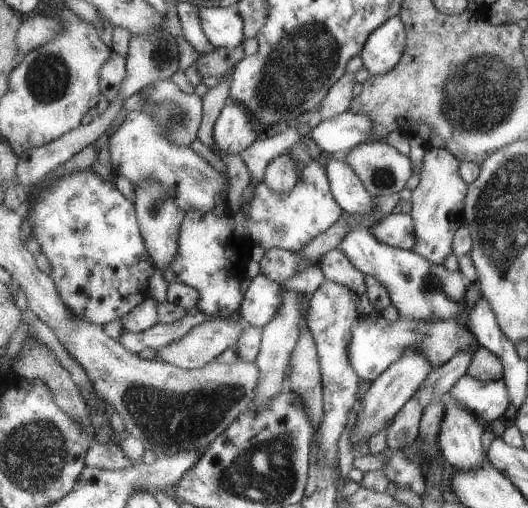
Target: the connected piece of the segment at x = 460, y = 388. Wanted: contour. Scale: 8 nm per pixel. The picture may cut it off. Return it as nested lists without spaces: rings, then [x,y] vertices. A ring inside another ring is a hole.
[[[467,373],[453,385],[449,395],[453,401],[461,403],[473,415],[477,415],[487,426],[499,424],[509,405],[512,405],[504,378],[497,381],[481,381]]]

